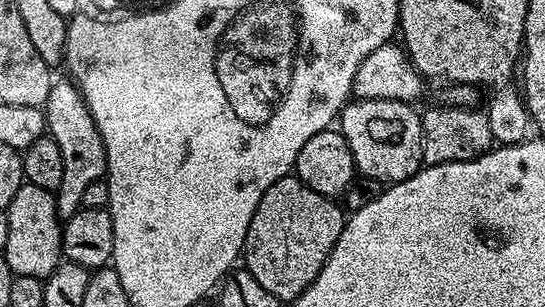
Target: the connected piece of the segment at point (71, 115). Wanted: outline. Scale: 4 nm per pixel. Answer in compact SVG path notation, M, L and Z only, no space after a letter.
M70 80L56 81L51 87L45 107L47 116L47 134L61 148L61 164L65 169L61 171L61 188L54 191L55 210L60 219L72 218L83 205L85 188L89 184L100 181L107 173L107 157L105 144L101 140L101 132L97 132L97 124L79 95L75 83Z

